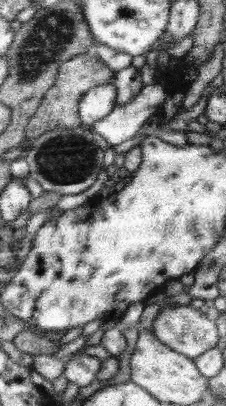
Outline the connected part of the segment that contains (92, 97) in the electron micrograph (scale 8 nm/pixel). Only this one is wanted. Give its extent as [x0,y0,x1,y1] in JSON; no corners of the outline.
[80,82,120,130]

